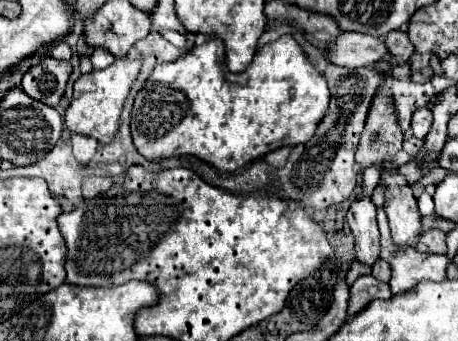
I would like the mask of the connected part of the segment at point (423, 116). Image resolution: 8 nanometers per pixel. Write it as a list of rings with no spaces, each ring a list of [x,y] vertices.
[[[427,106],[415,110],[413,118],[411,118],[411,132],[413,132],[413,136],[425,138],[427,132],[429,132],[429,126],[431,126],[431,110]]]

